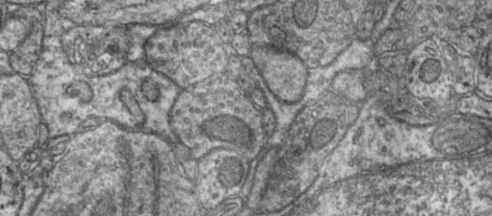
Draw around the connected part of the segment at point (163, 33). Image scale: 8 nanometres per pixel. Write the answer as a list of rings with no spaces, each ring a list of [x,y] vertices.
[[[200,21],[160,26],[145,44],[145,61],[182,90],[226,73],[232,52],[224,45],[215,28]]]

